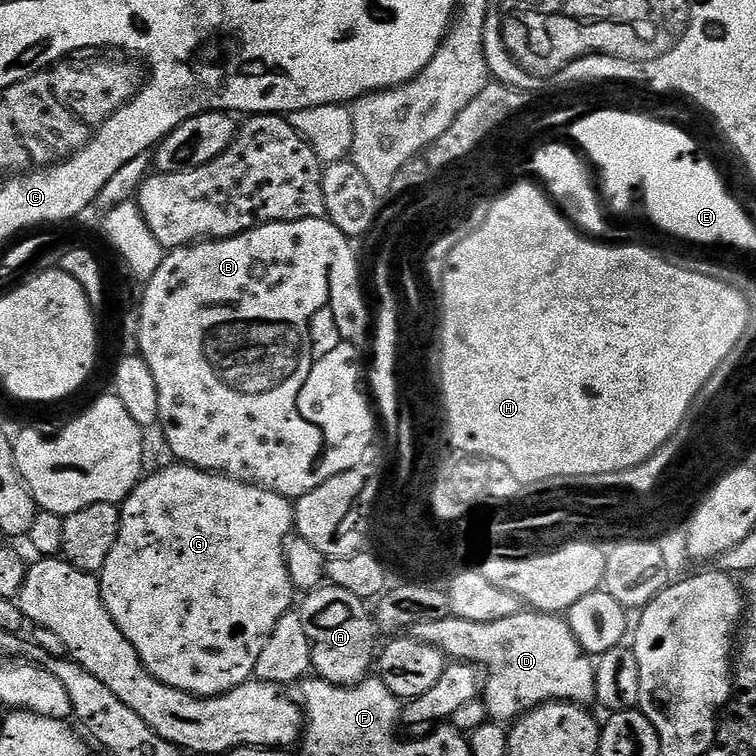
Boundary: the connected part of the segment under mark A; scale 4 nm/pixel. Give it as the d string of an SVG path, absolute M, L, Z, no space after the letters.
M321 586L299 601L298 611L312 647L312 666L319 679L331 684L358 684L373 671L378 656L378 629L373 613L362 598L335 586Z

